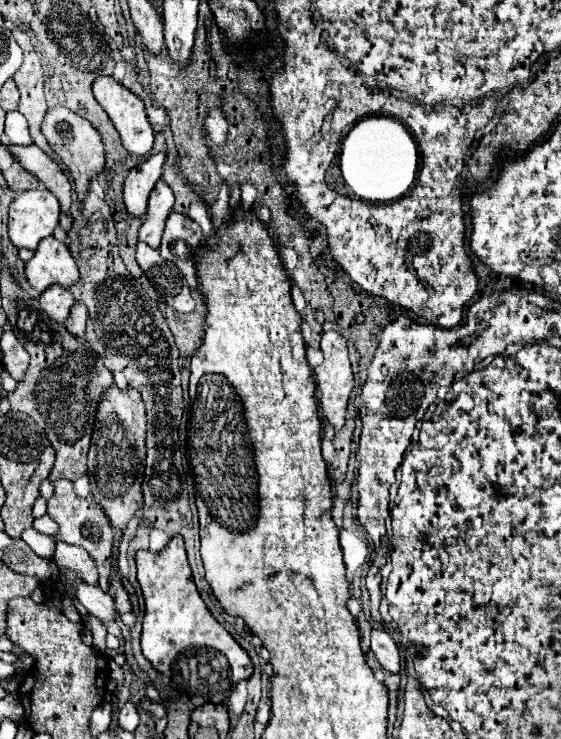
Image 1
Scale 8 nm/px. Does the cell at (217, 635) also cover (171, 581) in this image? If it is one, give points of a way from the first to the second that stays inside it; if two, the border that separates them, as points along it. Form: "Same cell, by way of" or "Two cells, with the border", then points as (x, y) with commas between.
Same cell, by way of (197, 607)

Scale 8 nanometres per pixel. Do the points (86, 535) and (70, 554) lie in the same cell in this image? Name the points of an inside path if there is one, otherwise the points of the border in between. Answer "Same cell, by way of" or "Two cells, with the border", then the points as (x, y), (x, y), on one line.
Two cells, with the border (59, 540), (80, 546), (85, 549), (85, 552), (88, 552), (89, 556), (92, 556), (99, 575), (99, 586)

